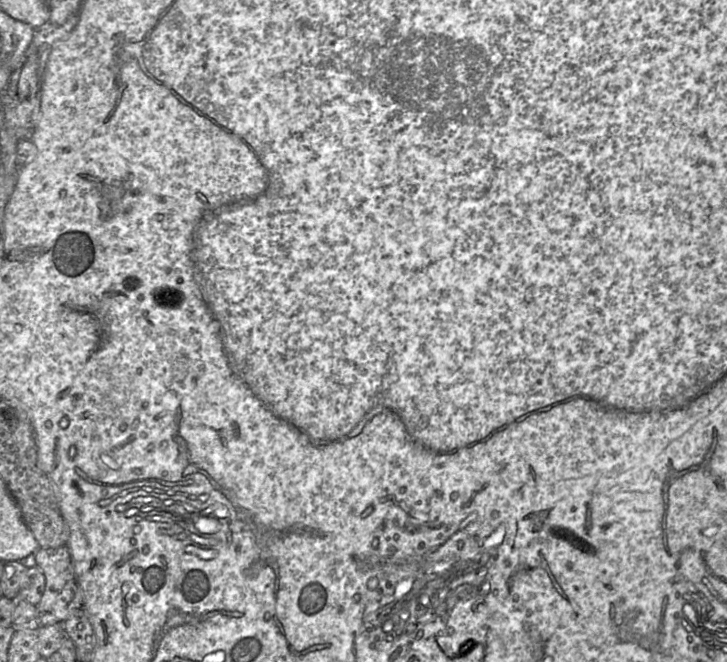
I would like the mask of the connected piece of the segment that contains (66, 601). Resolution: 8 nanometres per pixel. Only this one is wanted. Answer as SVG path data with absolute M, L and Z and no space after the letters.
M67 546L38 548L35 552L36 566L45 576L45 590L40 602L35 605L42 626L62 624L74 610L82 608L82 594L76 582L72 559Z

